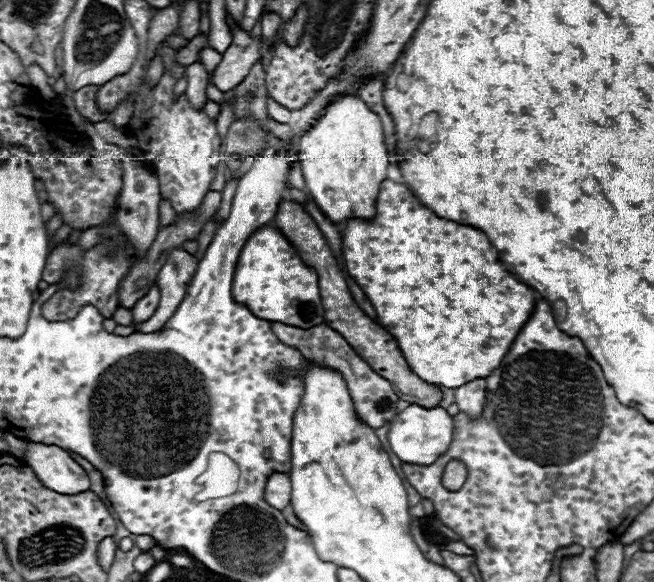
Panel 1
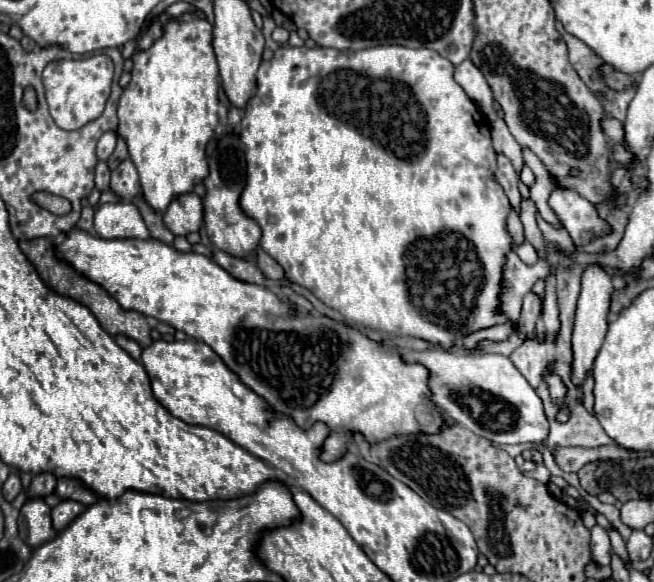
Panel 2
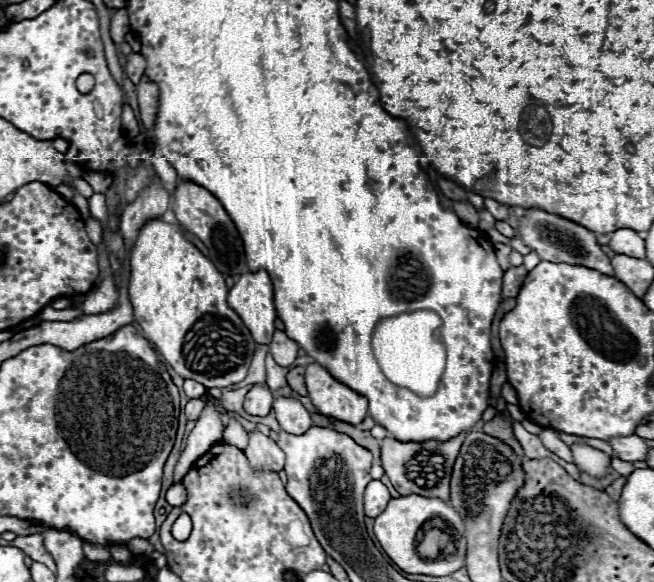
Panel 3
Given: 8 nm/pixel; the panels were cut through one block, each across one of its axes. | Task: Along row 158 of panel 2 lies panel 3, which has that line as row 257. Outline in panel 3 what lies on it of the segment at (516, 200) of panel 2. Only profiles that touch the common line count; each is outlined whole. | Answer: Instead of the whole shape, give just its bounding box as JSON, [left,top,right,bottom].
[494,244,512,270]

